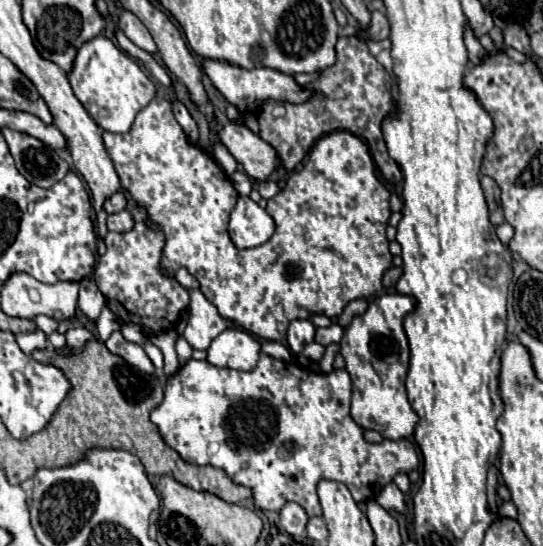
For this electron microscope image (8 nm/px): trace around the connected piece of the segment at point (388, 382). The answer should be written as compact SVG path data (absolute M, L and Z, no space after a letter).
M382 294L374 298L368 306L368 310L362 316L354 316L352 322L344 328L344 336L338 342L340 354L346 360L346 370L352 376L352 418L366 430L376 430L388 440L400 440L400 438L410 438L416 424L418 424L418 414L412 410L408 398L406 398L406 372L408 372L408 338L402 328L404 316L414 310L416 302L412 296L404 294Z

